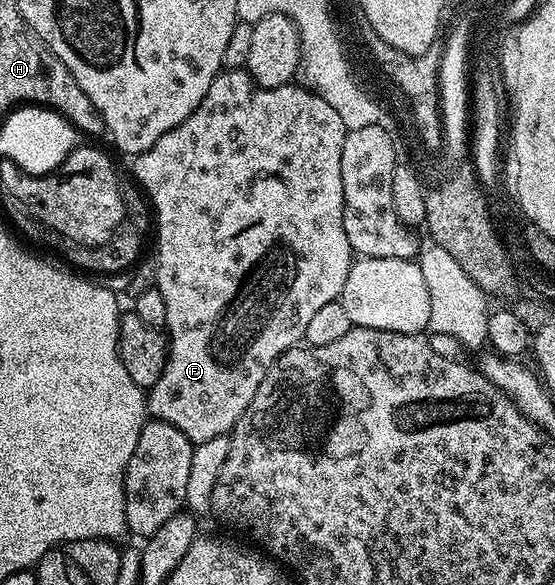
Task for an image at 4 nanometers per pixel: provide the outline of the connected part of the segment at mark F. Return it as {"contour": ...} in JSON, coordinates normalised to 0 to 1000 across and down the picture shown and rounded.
{"contour":[[[400,120],[377,145],[377,159],[362,166],[362,179],[326,214],[305,221],[267,258],[241,267],[243,299],[254,318],[265,325],[272,347],[279,352],[279,374],[286,379],[286,451],[279,456],[277,489],[297,508],[299,564],[305,568],[301,622],[283,644],[279,656],[263,670],[265,708],[276,716],[294,716],[305,726],[326,733],[333,747],[351,757],[384,754],[409,744],[423,732],[423,723],[449,699],[463,658],[477,651],[485,631],[546,579],[557,547],[578,526],[613,509],[636,448],[636,431],[629,405],[622,405],[618,376],[618,318],[614,316],[614,255],[622,248],[625,222],[614,193],[593,179],[577,162],[551,147],[467,149],[452,137],[443,120]]]}

